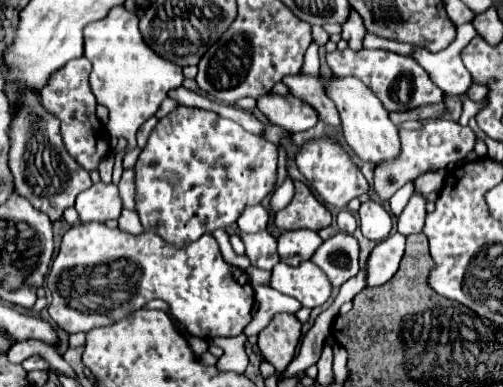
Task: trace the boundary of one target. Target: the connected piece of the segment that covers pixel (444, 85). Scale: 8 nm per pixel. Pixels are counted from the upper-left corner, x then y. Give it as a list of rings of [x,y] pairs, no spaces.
[[[471,23],[463,24],[456,30],[456,40],[442,52],[432,54],[424,48],[416,48],[410,58],[422,64],[430,80],[434,80],[434,84],[446,96],[462,96],[472,84],[472,76],[462,64],[461,51],[476,35],[477,32]]]

